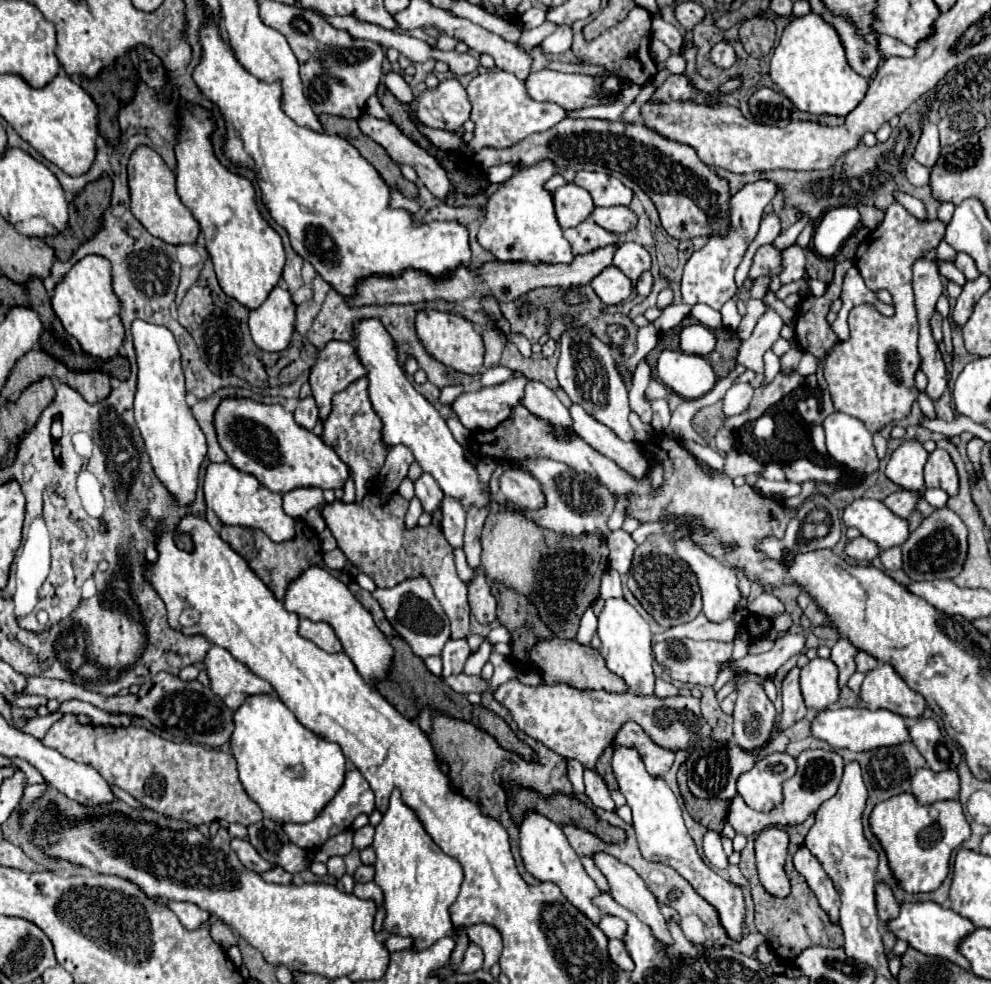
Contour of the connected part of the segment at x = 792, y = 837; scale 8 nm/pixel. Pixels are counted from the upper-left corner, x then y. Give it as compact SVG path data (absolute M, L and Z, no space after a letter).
M813 816L809 820L805 820L803 824L787 828L787 832L789 832L789 854L793 854L797 848L803 846L803 840L807 836L807 828L811 828L811 820L813 820Z

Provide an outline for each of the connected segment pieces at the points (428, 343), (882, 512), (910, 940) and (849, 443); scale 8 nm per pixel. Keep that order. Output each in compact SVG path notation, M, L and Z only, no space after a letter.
M421 310L415 318L417 336L427 350L427 354L441 362L443 366L461 372L461 374L477 374L483 368L483 338L473 330L473 324L463 316L437 312L437 310Z
M867 498L853 500L843 510L841 520L845 526L857 528L865 538L873 540L879 548L885 550L901 546L909 536L907 520L887 510L881 500L867 500Z
M903 902L899 908L899 914L891 918L885 924L885 928L893 932L895 938L905 940L911 948L927 956L939 956L939 958L951 960L953 964L959 964L961 968L967 968L967 960L959 956L959 940L963 940L967 932L973 932L975 926L967 918L955 914L953 910L945 910L935 902Z
M833 412L823 420L825 444L837 466L867 476L879 468L873 436L859 418Z

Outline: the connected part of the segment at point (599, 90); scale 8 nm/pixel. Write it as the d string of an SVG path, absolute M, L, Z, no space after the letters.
M555 70L533 72L527 78L527 92L533 100L555 102L565 110L613 104L619 92L605 92L603 82L581 74L563 74Z

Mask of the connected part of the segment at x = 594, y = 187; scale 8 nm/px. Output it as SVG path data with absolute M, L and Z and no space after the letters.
M577 172L575 176L575 184L585 188L595 206L629 206L633 192L617 178L605 174L605 172Z

